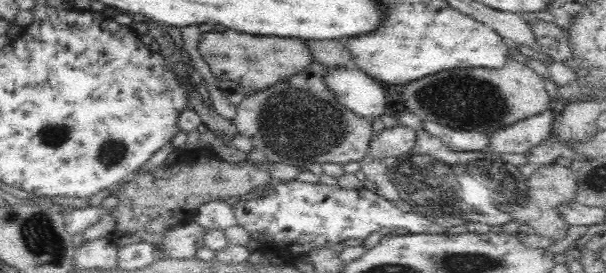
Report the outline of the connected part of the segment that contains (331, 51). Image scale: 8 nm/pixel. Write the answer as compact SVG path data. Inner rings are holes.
M309 39L301 40L309 54L311 54L311 61L321 64L326 68L349 68L353 66L353 60L351 60L351 54L349 50L343 46L343 40L331 39L331 41L309 41Z

